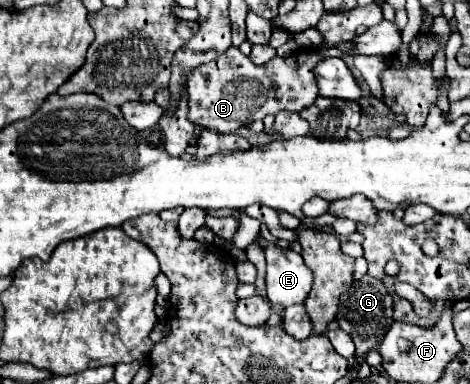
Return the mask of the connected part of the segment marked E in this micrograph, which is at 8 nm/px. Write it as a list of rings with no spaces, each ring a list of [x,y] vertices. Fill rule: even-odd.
[[[262,237],[260,245],[266,253],[266,289],[268,299],[274,305],[290,307],[304,303],[312,289],[312,271],[304,265],[302,255],[294,251],[284,251],[276,243]]]

